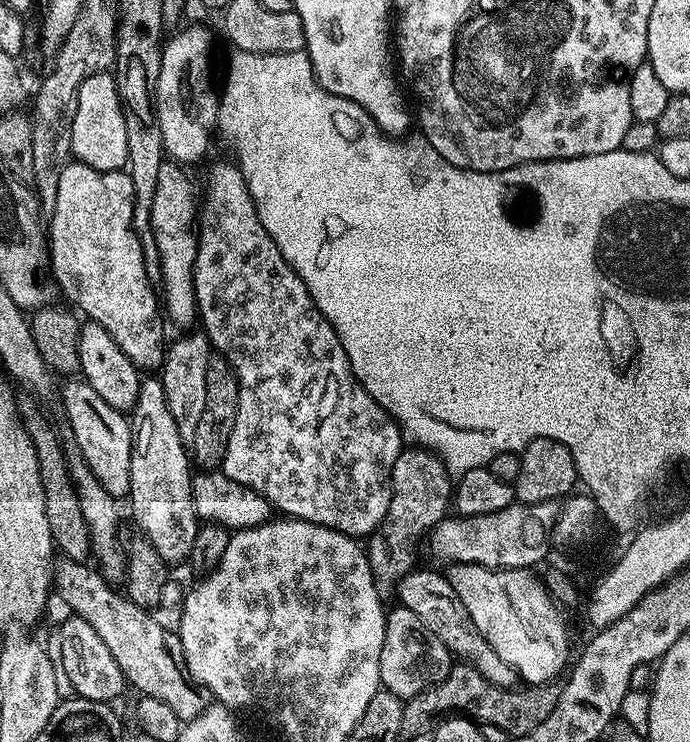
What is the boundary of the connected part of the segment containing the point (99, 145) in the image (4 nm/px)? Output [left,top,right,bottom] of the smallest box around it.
[70,71,127,172]

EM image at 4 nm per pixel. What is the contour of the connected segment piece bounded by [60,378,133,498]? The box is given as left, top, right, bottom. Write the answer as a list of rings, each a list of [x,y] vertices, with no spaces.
[[[72,378],[61,390],[60,396],[64,399],[64,416],[72,420],[72,436],[75,446],[80,448],[81,454],[94,477],[101,484],[102,489],[107,494],[115,498],[127,497],[130,490],[130,458],[132,457],[132,426],[129,417],[123,412],[114,410],[114,406],[109,406],[94,390],[94,386],[87,384],[82,378]]]

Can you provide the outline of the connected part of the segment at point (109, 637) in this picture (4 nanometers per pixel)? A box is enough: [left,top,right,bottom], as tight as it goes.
[54,558,206,722]

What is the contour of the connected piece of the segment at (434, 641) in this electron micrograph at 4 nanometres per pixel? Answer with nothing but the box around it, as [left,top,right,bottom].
[380,606,454,702]

